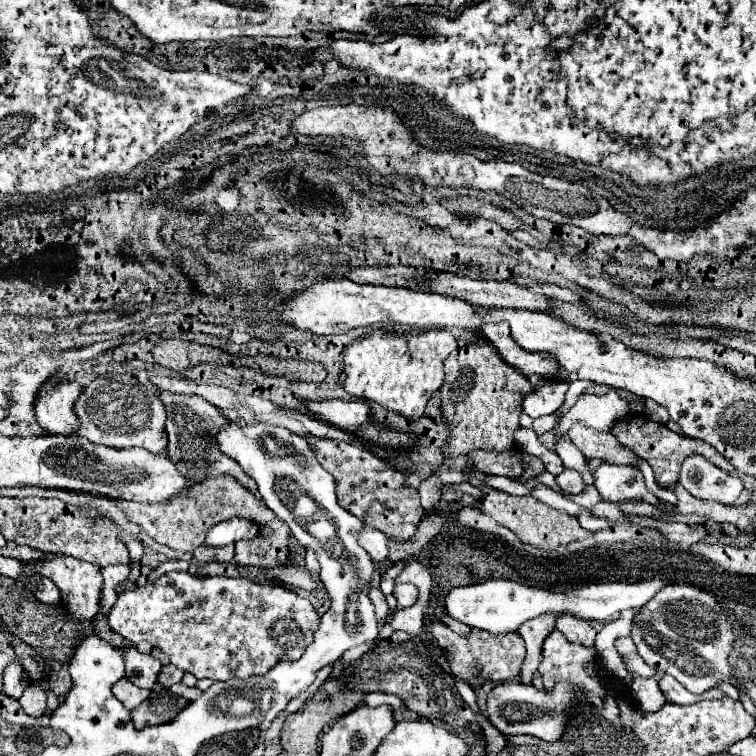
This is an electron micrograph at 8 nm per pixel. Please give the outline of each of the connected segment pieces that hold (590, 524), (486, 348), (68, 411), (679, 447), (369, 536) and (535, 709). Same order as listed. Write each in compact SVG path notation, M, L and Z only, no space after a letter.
M581 513L581 515L577 515L577 519L579 519L579 525L585 527L585 529L589 529L589 531L601 531L601 529L609 527L609 521L597 519L597 517L589 515L589 513Z
M477 343L467 345L463 349L453 351L449 359L445 361L445 383L439 389L441 395L441 413L447 429L451 431L449 439L441 447L441 455L447 457L469 457L473 451L517 451L515 447L515 431L519 429L519 415L523 411L523 401L527 395L531 395L535 387L529 383L529 379L513 369L509 363L505 363L497 349L491 343Z
M63 383L49 387L43 397L35 401L37 423L49 435L77 435L81 421L75 413L75 401L81 395L77 383Z
M637 413L637 415L627 415L623 421L615 423L613 435L617 435L617 439L621 443L625 443L632 451L637 451L637 455L641 459L645 459L651 467L653 467L653 473L655 473L655 481L661 485L661 487L671 487L677 477L679 477L679 471L681 471L681 465L683 461L689 457L689 455L703 455L705 459L709 459L713 465L721 467L723 471L729 471L733 473L733 465L727 463L709 443L701 441L701 439L693 439L693 437L683 437L679 433L673 433L671 429L667 429L663 423L655 423L651 421L647 415L643 413Z
M365 527L365 535L361 535L361 545L369 551L369 555L379 563L379 561L387 561L389 557L389 539L371 527Z
M517 681L499 683L487 695L487 719L503 735L533 735L543 741L557 741L557 739L561 739L561 731L565 729L571 707L579 699L585 699L587 703L593 703L595 707L601 705L601 701L597 697L593 697L565 681L557 683L557 687L551 693L539 691L533 685L523 685Z

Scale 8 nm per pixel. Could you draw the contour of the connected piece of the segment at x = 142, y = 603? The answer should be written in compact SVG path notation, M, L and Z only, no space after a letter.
M181 571L165 573L153 583L123 591L109 613L109 627L115 633L133 643L149 641L153 647L161 649L181 671L193 673L197 679L207 677L213 681L265 675L279 661L299 659L305 653L307 645L313 643L317 625L319 615L315 607L305 597L299 597L285 587L261 585L249 579L195 577Z

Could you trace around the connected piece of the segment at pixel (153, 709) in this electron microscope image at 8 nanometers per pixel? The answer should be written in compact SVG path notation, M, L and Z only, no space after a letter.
M157 689L151 693L149 703L141 703L141 707L133 709L133 723L137 729L143 729L147 725L161 725L173 721L185 707L187 699L171 693L169 689Z

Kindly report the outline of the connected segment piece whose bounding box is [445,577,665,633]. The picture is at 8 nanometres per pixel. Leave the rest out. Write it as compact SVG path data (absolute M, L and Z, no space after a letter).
M655 577L655 579L645 579L639 583L597 583L597 585L577 587L573 591L549 591L549 589L521 585L517 581L507 581L507 579L489 579L479 585L453 587L445 595L445 609L453 619L467 623L469 627L485 629L489 633L513 633L525 621L545 615L545 613L569 613L587 621L593 621L593 619L607 621L619 615L623 609L641 607L663 585L665 581Z

